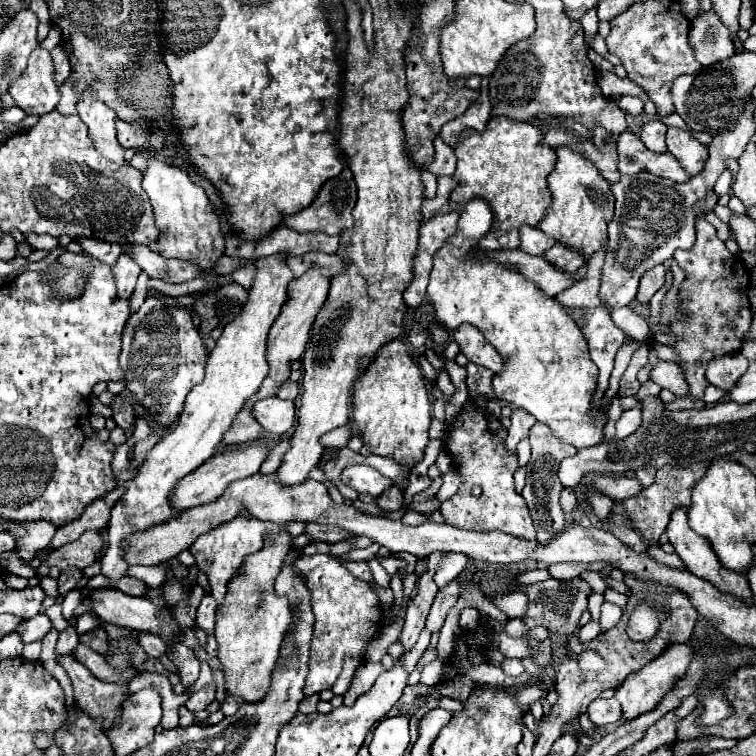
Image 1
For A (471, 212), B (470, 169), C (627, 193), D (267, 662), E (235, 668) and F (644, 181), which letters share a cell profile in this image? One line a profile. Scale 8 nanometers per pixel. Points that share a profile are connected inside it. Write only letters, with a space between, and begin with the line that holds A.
A
B
C F
D E

